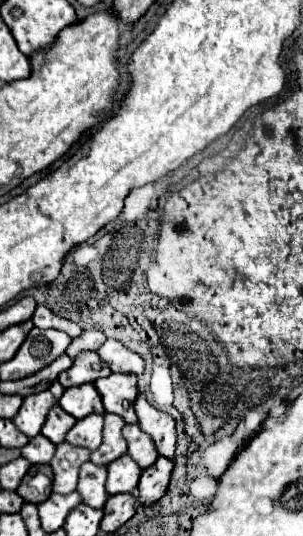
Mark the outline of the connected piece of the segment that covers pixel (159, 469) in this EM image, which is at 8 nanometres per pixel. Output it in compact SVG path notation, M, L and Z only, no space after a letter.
M160 456L156 464L152 464L150 468L142 470L142 476L138 482L138 500L142 506L154 504L166 494L172 470L174 470L174 460L164 456Z

